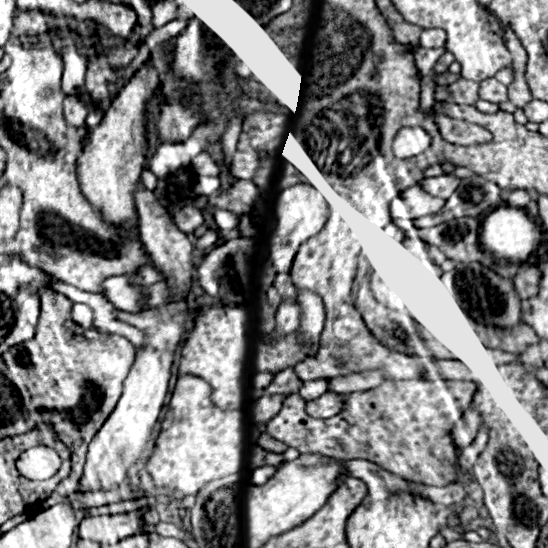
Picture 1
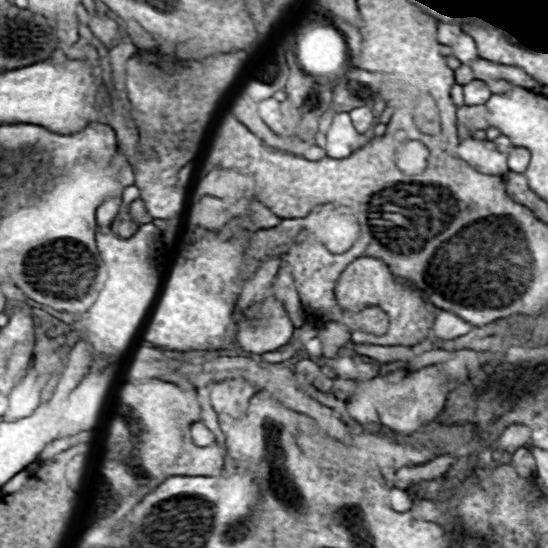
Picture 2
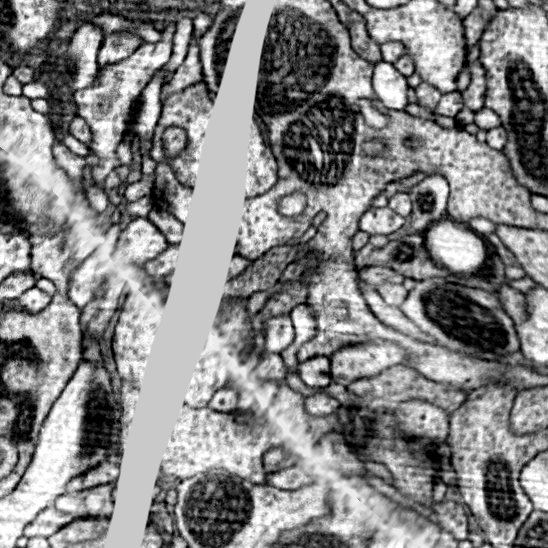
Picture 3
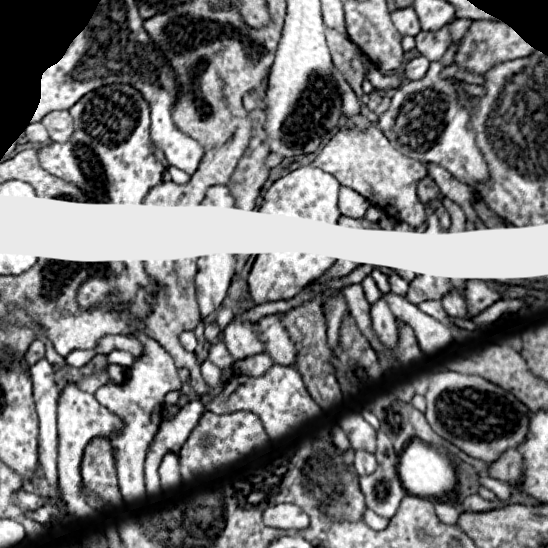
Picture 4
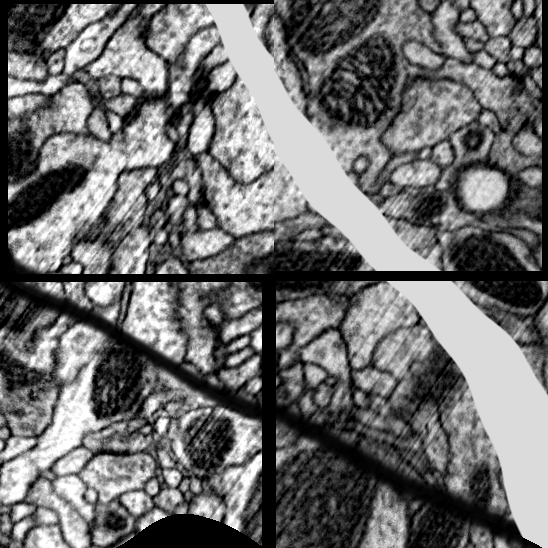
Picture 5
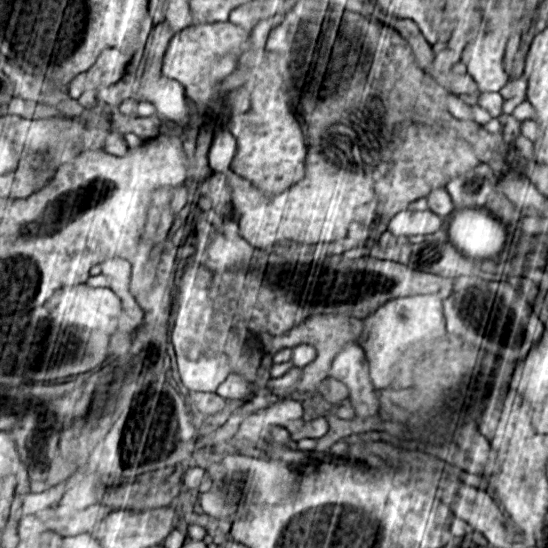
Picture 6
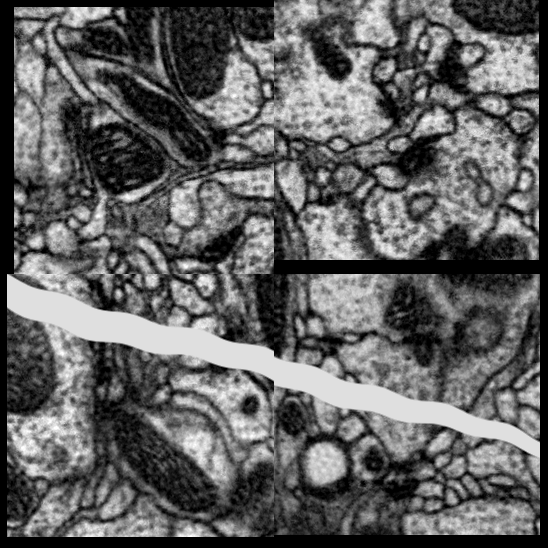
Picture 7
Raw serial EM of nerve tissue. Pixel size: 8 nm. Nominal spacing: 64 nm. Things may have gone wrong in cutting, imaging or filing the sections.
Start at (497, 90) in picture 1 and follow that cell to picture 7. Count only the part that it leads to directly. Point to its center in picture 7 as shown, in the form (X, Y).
(456, 469)

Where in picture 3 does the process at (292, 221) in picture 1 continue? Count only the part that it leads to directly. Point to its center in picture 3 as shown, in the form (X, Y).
(294, 205)

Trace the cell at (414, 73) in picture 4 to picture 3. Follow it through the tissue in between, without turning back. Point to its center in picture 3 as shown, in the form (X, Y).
(179, 547)

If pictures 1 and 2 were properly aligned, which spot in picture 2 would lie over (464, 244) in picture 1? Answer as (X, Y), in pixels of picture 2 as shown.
(304, 84)

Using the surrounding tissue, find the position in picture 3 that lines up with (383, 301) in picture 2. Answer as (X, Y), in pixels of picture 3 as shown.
(196, 137)

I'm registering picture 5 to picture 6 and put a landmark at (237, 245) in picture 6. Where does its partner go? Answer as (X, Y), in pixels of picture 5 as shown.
(209, 232)

